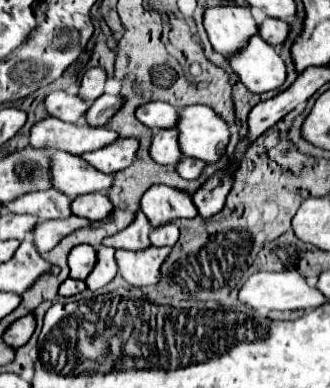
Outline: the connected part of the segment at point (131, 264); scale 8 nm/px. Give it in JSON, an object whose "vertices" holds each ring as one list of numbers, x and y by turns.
{"vertices":[[147,248,145,252,117,250,115,258,119,264,119,274,131,286,149,286,161,280,161,264,169,258,171,248]]}

